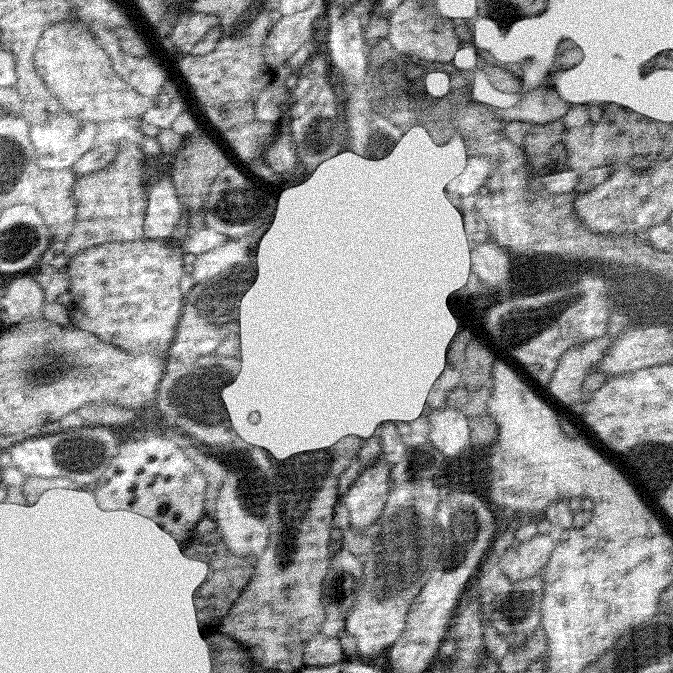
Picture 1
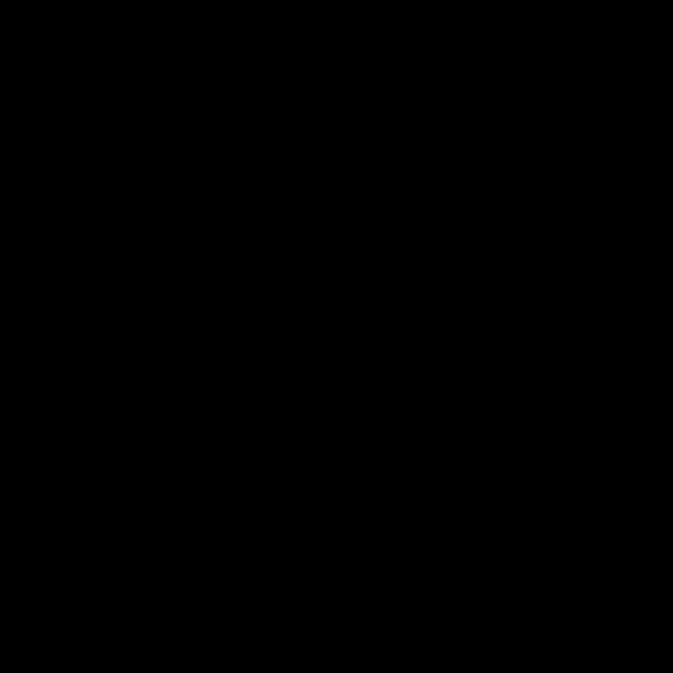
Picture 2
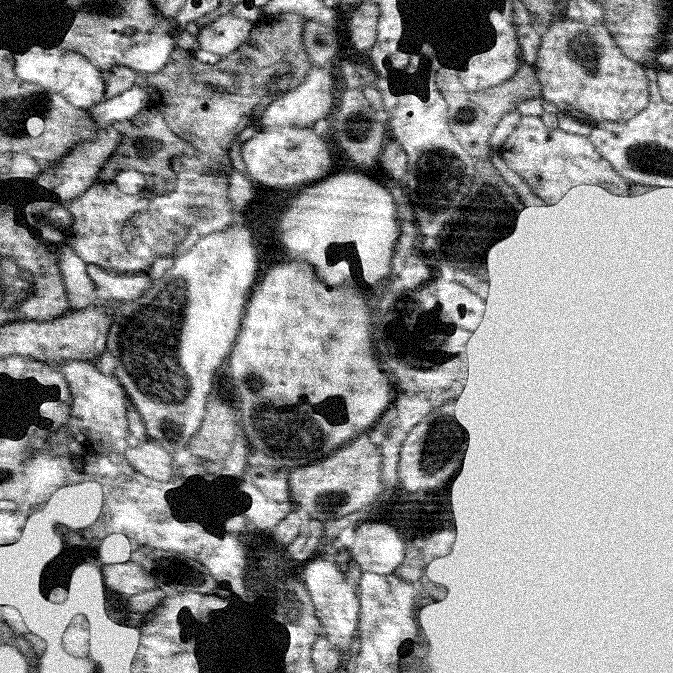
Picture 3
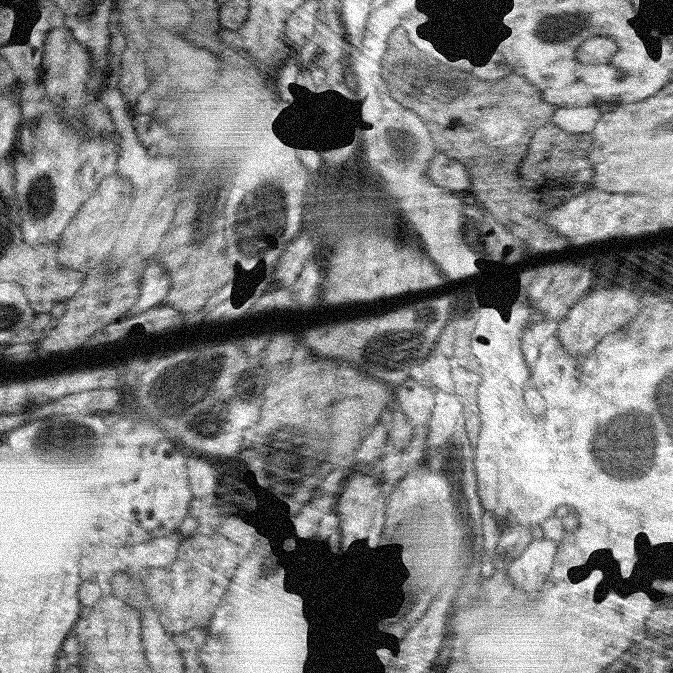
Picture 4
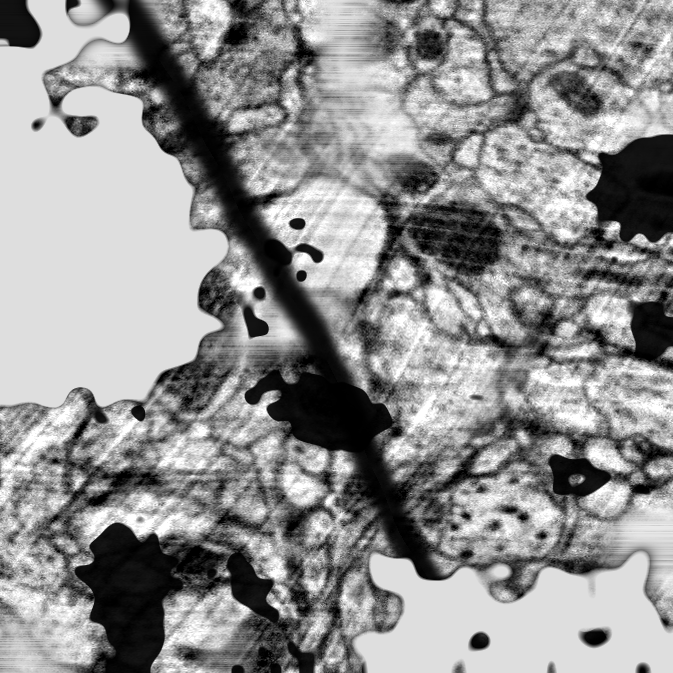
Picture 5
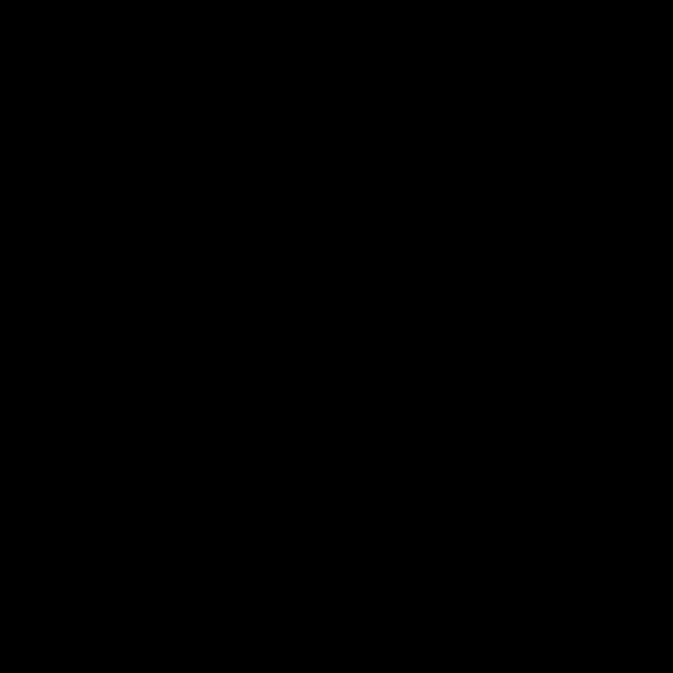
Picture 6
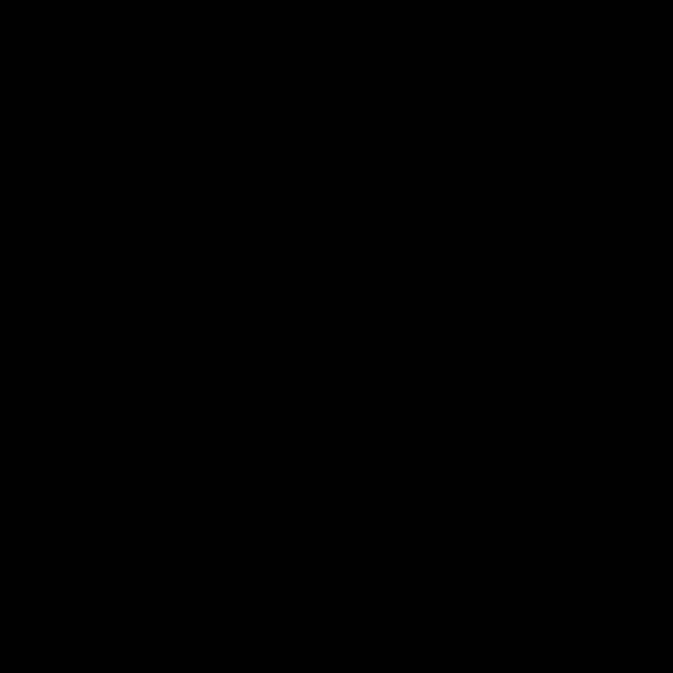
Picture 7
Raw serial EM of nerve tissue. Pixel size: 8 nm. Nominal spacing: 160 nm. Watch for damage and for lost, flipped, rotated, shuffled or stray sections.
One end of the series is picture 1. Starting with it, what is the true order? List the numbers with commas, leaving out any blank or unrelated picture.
1, 4, 3, 5

